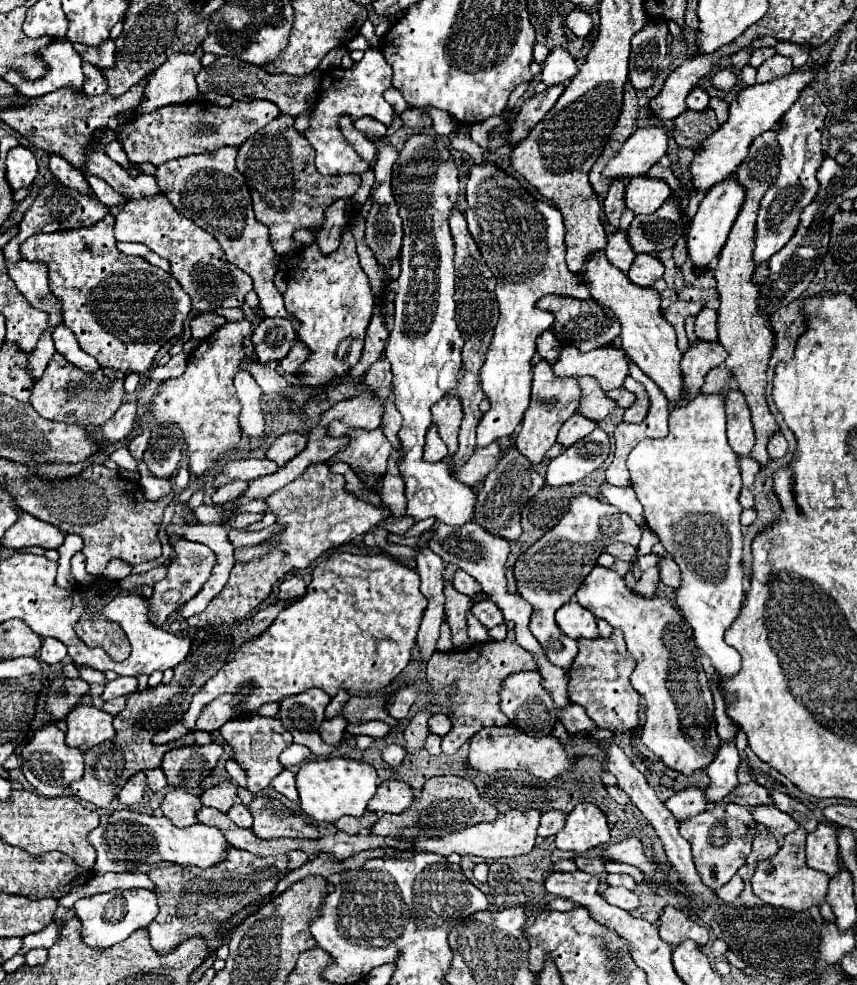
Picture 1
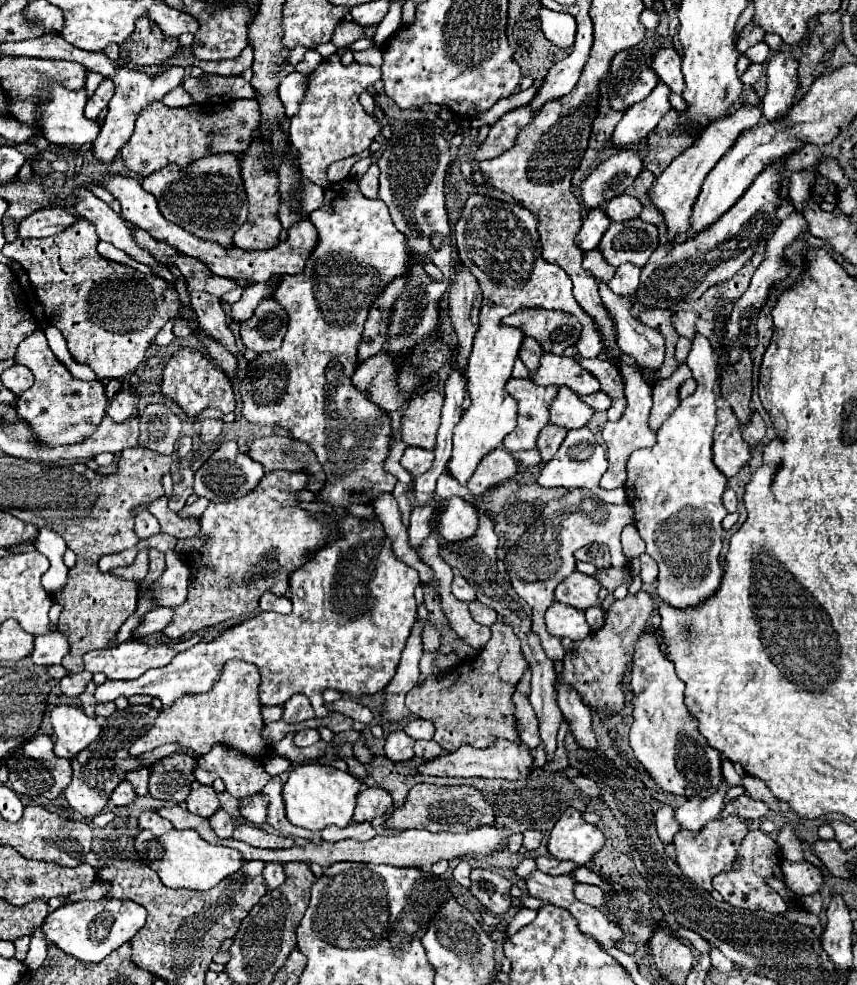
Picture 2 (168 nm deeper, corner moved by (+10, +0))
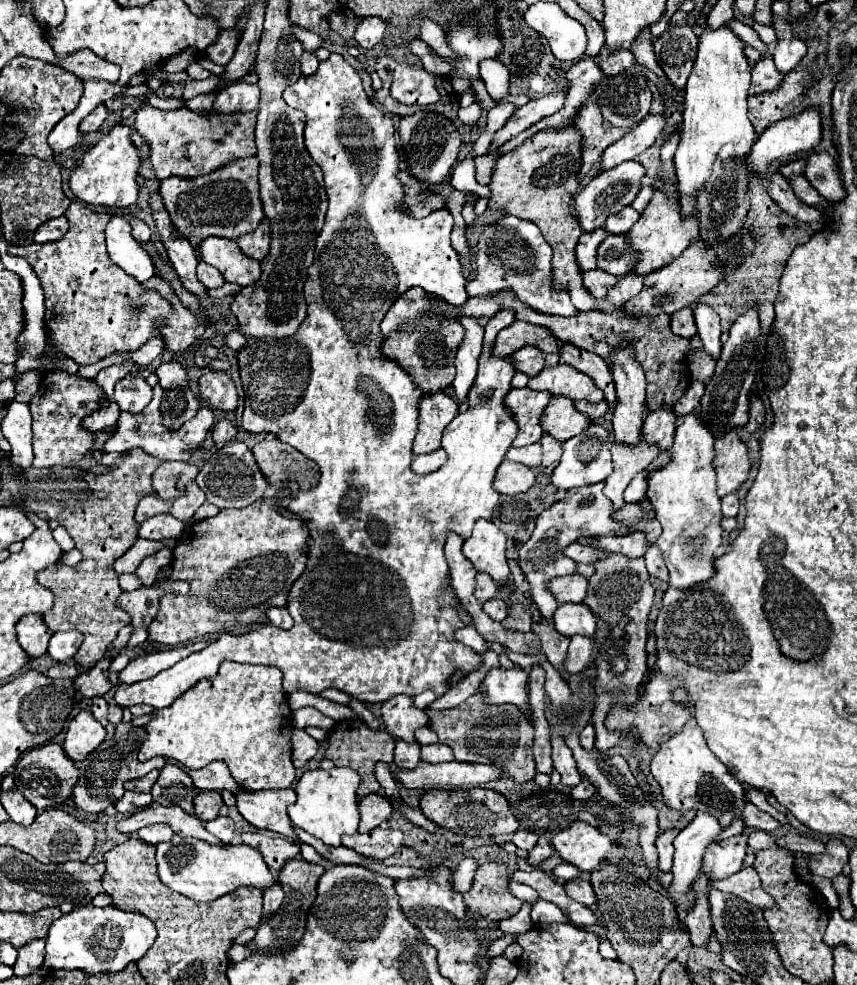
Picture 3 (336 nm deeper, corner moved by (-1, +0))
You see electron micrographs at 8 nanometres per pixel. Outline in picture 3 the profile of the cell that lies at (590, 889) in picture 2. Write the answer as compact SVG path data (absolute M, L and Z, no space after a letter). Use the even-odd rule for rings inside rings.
M578 877L574 881L568 881L566 891L574 901L578 901L582 905L594 905L596 903L596 893L594 893L594 889L586 877L582 877L582 879Z

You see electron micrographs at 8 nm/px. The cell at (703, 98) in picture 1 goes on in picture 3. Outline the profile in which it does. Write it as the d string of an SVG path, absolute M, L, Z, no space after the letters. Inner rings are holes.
M670 25L654 43L656 61L678 89L684 89L684 83L694 67L698 49L698 37L690 25Z

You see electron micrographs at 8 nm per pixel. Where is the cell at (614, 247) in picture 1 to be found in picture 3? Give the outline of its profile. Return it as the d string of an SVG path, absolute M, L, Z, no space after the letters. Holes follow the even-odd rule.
M600 269L584 273L584 287L588 287L588 291L592 291L592 295L596 299L604 297L616 285L616 281L618 281L616 275L610 275L610 273L600 271Z

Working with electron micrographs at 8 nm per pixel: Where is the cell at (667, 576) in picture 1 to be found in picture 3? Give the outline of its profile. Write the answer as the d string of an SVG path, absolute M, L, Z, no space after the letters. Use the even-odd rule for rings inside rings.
M652 545L646 555L644 555L644 561L646 561L646 567L650 571L650 575L654 575L656 579L660 581L666 581L668 579L668 569L666 569L666 563L662 559L662 553L656 545Z

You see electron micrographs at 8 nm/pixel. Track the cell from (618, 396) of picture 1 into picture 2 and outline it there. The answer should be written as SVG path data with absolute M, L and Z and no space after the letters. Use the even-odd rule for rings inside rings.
M597 391L593 395L587 395L587 397L581 397L581 401L585 401L591 409L595 411L607 411L609 405L611 405L611 399L603 393L603 391Z

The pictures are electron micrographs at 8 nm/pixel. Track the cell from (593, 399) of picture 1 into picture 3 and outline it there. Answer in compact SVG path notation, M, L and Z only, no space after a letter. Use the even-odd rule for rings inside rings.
M560 395L560 397L552 397L552 403L548 403L548 407L544 409L542 423L546 433L552 433L560 441L568 441L570 437L586 431L592 421L588 419L588 415L580 413L574 407L572 399Z

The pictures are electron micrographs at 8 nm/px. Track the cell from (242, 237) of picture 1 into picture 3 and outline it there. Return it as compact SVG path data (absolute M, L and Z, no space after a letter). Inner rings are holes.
M244 157L218 167L212 173L200 175L196 179L186 177L168 177L160 181L160 197L166 211L170 213L172 223L190 239L196 247L204 237L226 237L238 239L240 235L254 231L256 225L264 219L262 199L258 193L258 159Z

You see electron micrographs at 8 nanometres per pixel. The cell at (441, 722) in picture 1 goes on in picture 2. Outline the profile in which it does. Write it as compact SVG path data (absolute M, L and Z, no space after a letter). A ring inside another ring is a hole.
M413 719L405 725L403 729L411 739L433 739L433 733L435 733L435 727L433 723L425 721L425 719Z

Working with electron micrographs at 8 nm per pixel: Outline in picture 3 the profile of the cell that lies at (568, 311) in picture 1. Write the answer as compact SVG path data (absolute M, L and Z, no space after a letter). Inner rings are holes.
M514 321L512 325L504 327L498 333L496 343L494 343L494 355L508 357L508 355L512 355L514 351L518 351L520 347L526 347L526 345L536 345L544 353L560 355L560 343L552 335L552 331L548 331L546 327L526 323L526 321Z

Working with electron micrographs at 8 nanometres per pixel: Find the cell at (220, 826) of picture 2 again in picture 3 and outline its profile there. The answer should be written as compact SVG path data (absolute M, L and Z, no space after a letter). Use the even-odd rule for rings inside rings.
M220 815L206 823L206 829L214 833L222 843L232 843L234 837L234 821L228 815Z

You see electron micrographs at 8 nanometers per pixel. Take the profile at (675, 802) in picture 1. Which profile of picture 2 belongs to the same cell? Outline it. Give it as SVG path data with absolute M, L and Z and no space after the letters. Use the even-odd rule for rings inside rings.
M663 805L657 813L655 813L655 827L657 827L657 835L659 839L669 845L675 837L675 833L681 829L679 823L675 821L675 811L667 805Z

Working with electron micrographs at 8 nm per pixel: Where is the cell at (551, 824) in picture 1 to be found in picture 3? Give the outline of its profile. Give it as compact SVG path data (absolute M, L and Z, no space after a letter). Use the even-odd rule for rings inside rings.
M540 837L538 843L536 843L536 847L530 851L530 859L528 859L528 863L530 863L530 865L538 865L540 861L548 859L552 853L554 853L552 845L550 845L544 837Z

